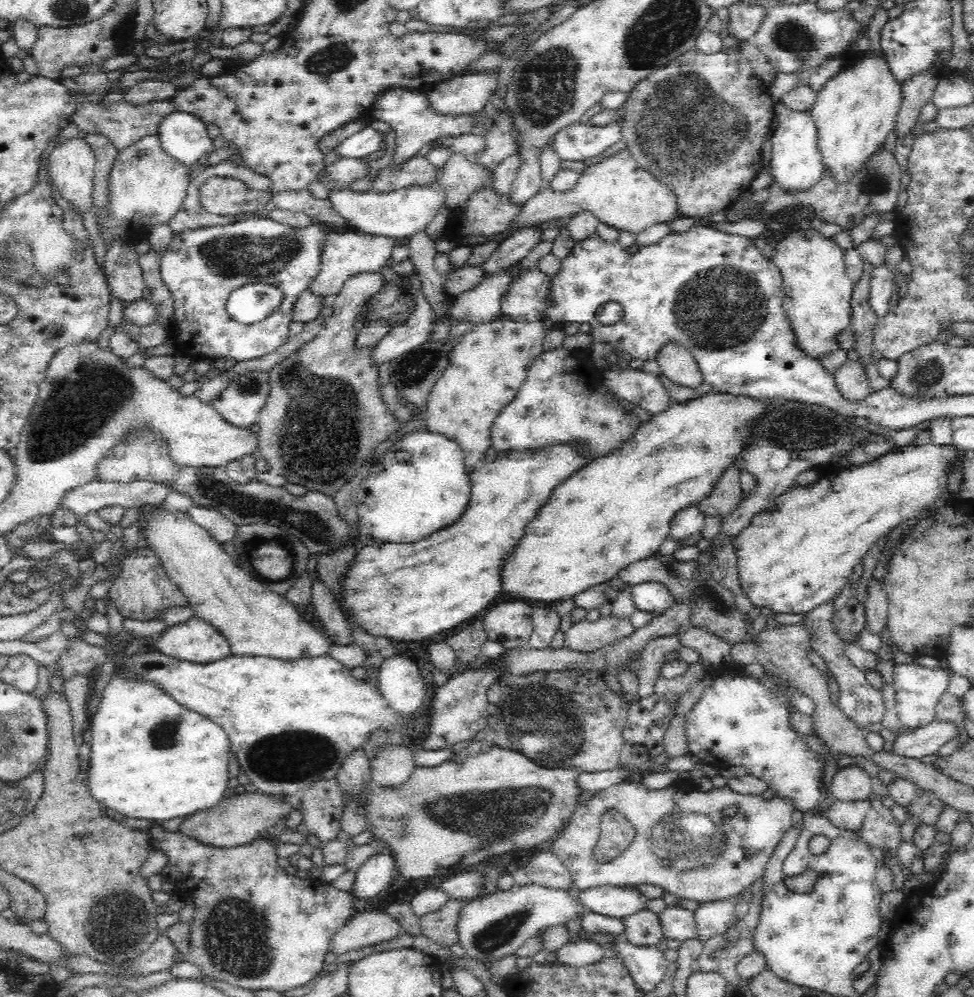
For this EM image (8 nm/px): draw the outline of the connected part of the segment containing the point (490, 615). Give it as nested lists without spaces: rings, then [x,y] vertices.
[[[524,602],[492,606],[483,616],[488,640],[500,643],[507,650],[527,646],[533,632],[533,609]]]

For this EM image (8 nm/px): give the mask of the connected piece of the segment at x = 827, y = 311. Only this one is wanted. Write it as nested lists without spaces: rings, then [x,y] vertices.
[[[798,228],[786,234],[776,246],[775,254],[771,261],[780,269],[783,280],[784,291],[784,315],[790,323],[794,338],[796,338],[797,348],[810,359],[814,359],[820,364],[822,358],[828,356],[831,352],[839,349],[838,336],[846,328],[851,326],[851,299],[853,294],[854,282],[848,276],[843,256],[844,250],[822,233],[814,229],[807,231]]]

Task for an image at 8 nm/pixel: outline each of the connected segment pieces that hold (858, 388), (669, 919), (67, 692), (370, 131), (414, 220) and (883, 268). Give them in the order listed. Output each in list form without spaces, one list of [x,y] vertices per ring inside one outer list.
[[[847,359],[833,374],[833,380],[842,396],[850,401],[861,401],[872,392],[860,361]]]
[[[667,906],[658,916],[666,940],[674,938],[683,941],[698,936],[698,928],[693,912],[679,906]]]
[[[76,674],[64,683],[64,695],[68,699],[70,713],[72,714],[72,732],[75,735],[83,734],[86,714],[89,714],[86,709],[88,679],[84,674]]]
[[[368,124],[360,132],[343,140],[336,148],[336,153],[339,154],[340,158],[361,159],[373,156],[380,151],[380,142],[384,136],[385,133],[376,131]]]
[[[434,182],[427,185],[394,189],[387,193],[377,193],[376,191],[358,193],[347,189],[334,190],[330,191],[330,201],[334,210],[347,220],[351,230],[401,239],[417,234],[420,230],[425,230],[426,226],[432,222],[434,214],[440,210],[440,206],[445,206],[446,192],[442,185]]]
[[[886,264],[877,265],[870,272],[869,304],[878,319],[891,310],[890,302],[896,297],[895,273]]]

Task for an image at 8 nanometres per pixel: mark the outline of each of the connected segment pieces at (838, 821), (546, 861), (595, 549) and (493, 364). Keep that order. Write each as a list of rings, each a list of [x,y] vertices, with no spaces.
[[[870,798],[866,801],[850,803],[836,801],[822,814],[826,816],[826,819],[830,819],[832,825],[840,829],[857,832],[870,810],[870,801]]]
[[[549,851],[533,855],[524,868],[530,883],[565,891],[573,886],[569,870]]]
[[[711,392],[702,397],[684,401],[683,403],[672,402],[668,410],[660,412],[660,414],[652,414],[649,422],[641,424],[641,428],[620,448],[614,450],[613,454],[606,458],[598,458],[590,460],[583,466],[574,478],[570,476],[566,482],[561,482],[549,494],[547,501],[537,510],[535,517],[523,528],[522,540],[516,544],[516,548],[510,552],[510,556],[504,560],[502,566],[502,592],[514,598],[528,598],[528,600],[542,600],[542,602],[552,603],[554,601],[565,601],[588,588],[596,586],[596,584],[606,584],[607,581],[618,577],[623,569],[626,569],[628,564],[644,560],[656,553],[660,544],[668,538],[670,530],[669,522],[671,518],[686,506],[696,505],[707,497],[714,488],[714,485],[719,481],[721,474],[730,465],[736,465],[738,454],[751,443],[749,430],[751,423],[756,422],[758,417],[766,413],[770,409],[772,399],[759,399],[734,396],[724,392]]]
[[[502,316],[491,324],[470,329],[453,346],[448,369],[427,398],[423,430],[454,441],[463,452],[467,472],[471,473],[484,460],[491,446],[493,421],[514,400],[528,370],[543,353],[546,332],[542,321],[520,323]]]

